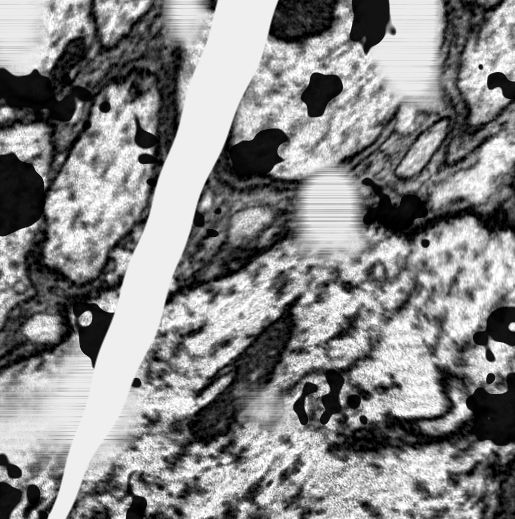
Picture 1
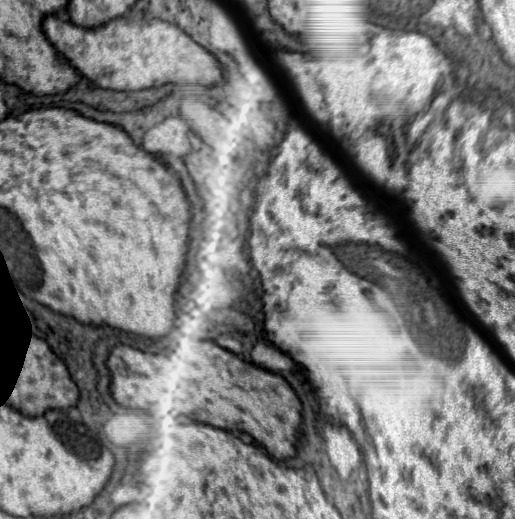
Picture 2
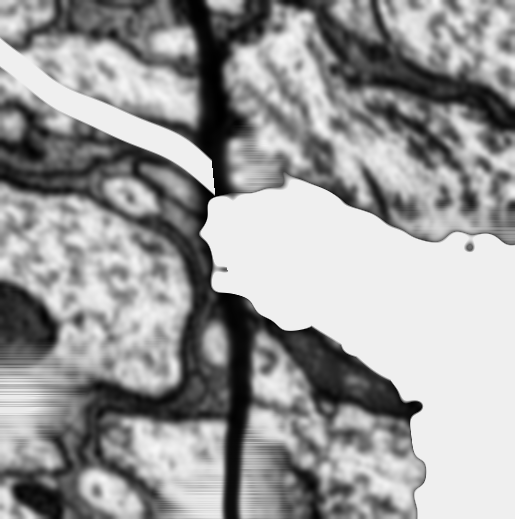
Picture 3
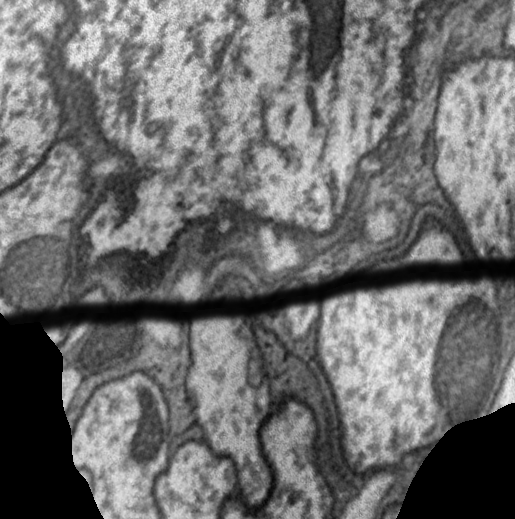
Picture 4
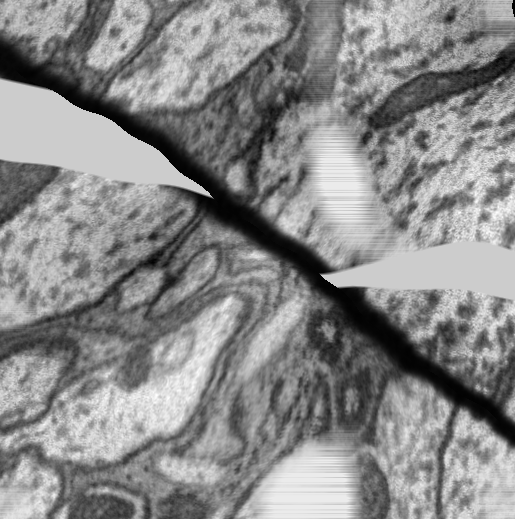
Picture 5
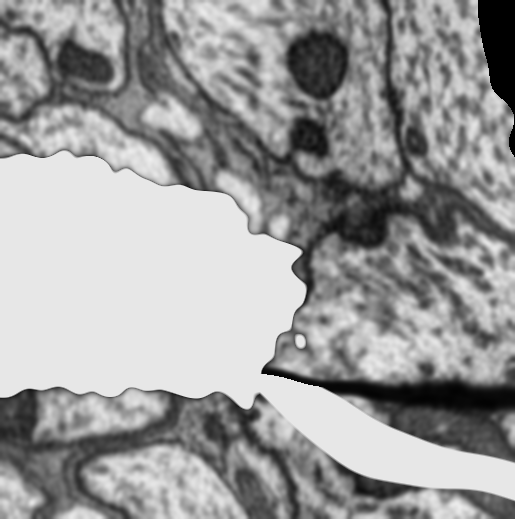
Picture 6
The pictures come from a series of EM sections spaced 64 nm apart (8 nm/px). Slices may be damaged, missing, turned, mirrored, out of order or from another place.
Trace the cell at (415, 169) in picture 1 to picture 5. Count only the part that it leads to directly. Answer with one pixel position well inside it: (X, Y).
(200, 270)

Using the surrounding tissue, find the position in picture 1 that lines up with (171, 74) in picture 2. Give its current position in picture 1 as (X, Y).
(464, 113)

